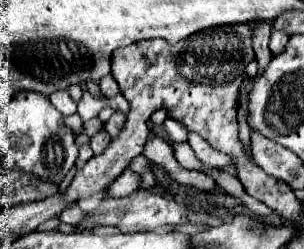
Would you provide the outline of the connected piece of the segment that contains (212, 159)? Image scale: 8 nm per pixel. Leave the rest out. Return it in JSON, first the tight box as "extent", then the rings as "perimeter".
{"extent":[188,132,234,168],"perimeter":[[[188,132],[188,140],[190,148],[194,150],[196,158],[204,164],[204,166],[210,166],[210,168],[226,168],[226,166],[232,166],[234,160],[230,156],[226,156],[224,152],[218,152],[214,150],[204,138],[200,138],[196,132]]]}

